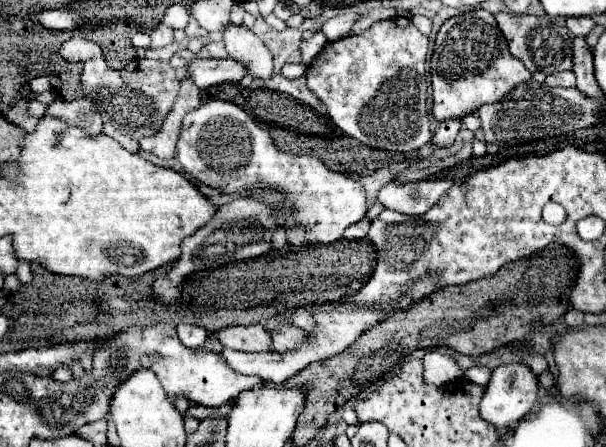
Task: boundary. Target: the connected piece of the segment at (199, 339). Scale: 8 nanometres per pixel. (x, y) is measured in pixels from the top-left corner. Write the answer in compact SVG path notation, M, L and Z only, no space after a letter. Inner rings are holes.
M192 324L178 326L178 338L188 348L200 348L206 342L206 334L208 332L202 326L192 326Z

